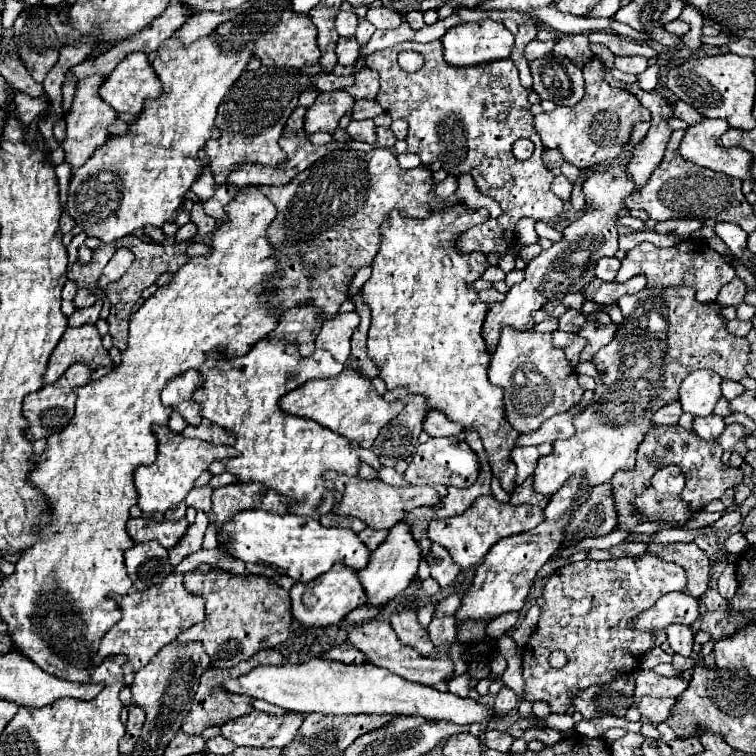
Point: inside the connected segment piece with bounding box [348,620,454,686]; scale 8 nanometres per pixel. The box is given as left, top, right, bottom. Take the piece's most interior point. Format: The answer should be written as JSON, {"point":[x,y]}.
{"point":[377,640]}

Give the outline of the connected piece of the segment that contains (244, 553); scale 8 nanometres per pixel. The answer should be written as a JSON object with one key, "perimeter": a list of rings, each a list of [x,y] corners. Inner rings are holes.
{"perimeter":[[[244,510],[222,528],[224,540],[230,542],[230,552],[242,562],[266,564],[278,568],[296,582],[310,582],[328,572],[336,562],[360,572],[368,566],[370,550],[360,542],[360,536],[348,528],[326,528],[318,520],[294,514],[270,514],[264,510]]]}

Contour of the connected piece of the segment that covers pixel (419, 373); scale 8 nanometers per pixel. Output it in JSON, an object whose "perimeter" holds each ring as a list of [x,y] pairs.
{"perimeter":[[[452,206],[444,210],[434,210],[430,218],[406,218],[396,210],[382,224],[382,244],[374,258],[372,276],[362,286],[362,298],[372,310],[372,324],[368,330],[368,356],[380,368],[380,378],[386,382],[388,390],[404,388],[408,394],[420,394],[426,398],[428,406],[446,414],[448,420],[460,424],[464,432],[476,430],[482,438],[486,454],[490,456],[492,474],[500,480],[504,492],[516,488],[516,466],[510,462],[510,452],[520,436],[512,430],[510,422],[504,420],[504,390],[492,386],[486,372],[490,366],[488,344],[482,338],[482,324],[488,312],[488,304],[478,300],[472,282],[488,268],[484,254],[458,254],[454,250],[456,238],[490,218],[488,210],[468,210],[462,206]]]}

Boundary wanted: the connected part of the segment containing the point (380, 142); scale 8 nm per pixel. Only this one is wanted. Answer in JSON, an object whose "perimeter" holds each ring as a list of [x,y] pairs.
{"perimeter":[[[376,128],[376,146],[382,146],[382,148],[388,148],[392,150],[396,144],[396,136],[392,134],[390,128]]]}

